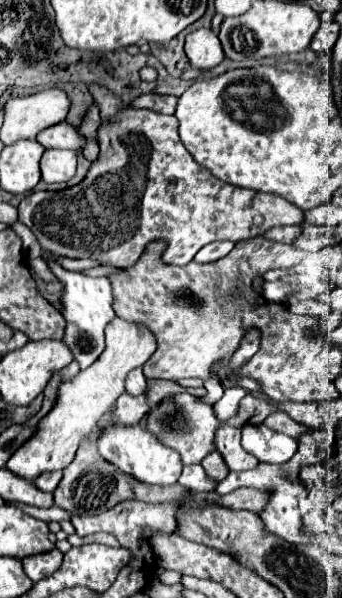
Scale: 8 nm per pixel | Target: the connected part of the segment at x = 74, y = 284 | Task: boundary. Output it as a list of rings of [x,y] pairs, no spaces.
[[[46,255],[44,261],[52,267],[54,275],[64,283],[64,295],[62,295],[62,305],[64,305],[64,317],[66,317],[66,335],[64,343],[70,347],[74,353],[74,359],[80,363],[82,369],[90,367],[102,353],[104,349],[104,327],[116,317],[112,309],[112,287],[106,277],[86,277],[78,271],[66,271],[58,263],[52,261],[54,255]]]

